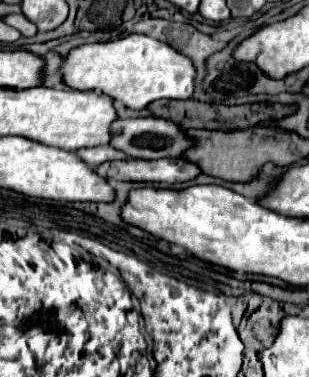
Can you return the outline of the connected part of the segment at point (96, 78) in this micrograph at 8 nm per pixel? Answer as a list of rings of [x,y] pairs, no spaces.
[[[128,35],[108,43],[74,47],[60,67],[62,81],[70,89],[100,91],[128,109],[144,109],[156,99],[190,99],[194,91],[194,65],[170,45],[146,35]]]

